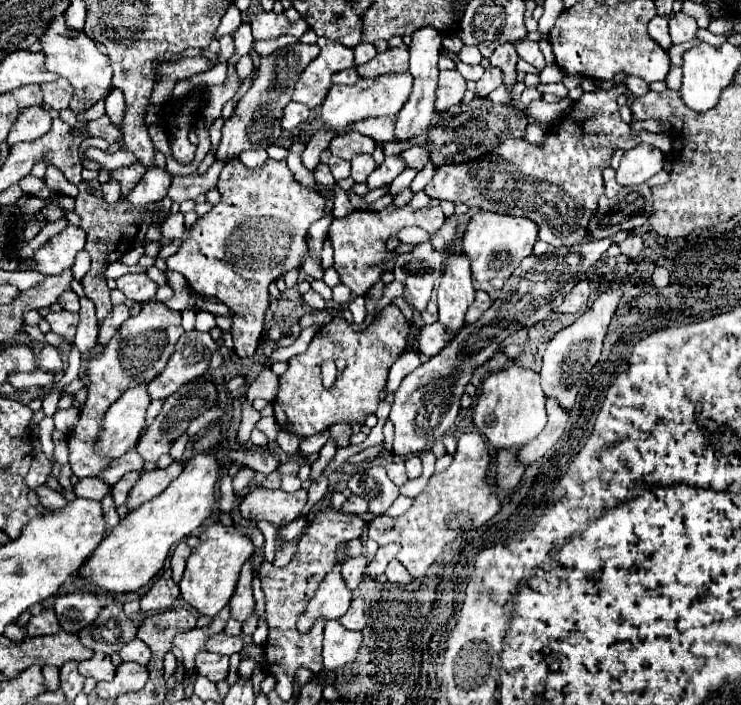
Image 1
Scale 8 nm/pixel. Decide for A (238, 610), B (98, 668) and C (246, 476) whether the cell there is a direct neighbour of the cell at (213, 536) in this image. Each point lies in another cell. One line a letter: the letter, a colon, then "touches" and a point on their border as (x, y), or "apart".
A: touches (238, 579)
B: apart
C: apart

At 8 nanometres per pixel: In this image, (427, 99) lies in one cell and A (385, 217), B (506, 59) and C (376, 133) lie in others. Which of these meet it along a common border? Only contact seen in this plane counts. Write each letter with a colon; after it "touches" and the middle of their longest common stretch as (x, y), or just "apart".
A: apart
B: apart
C: touches (393, 129)

